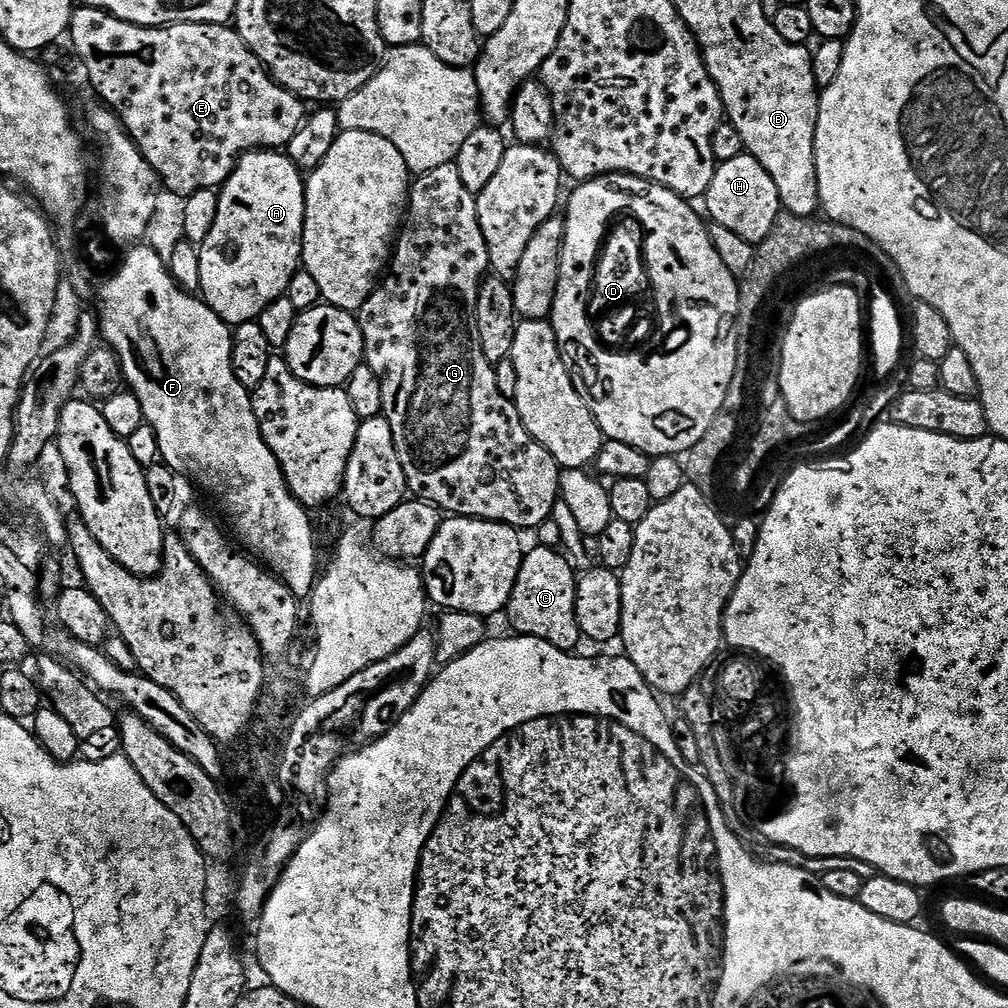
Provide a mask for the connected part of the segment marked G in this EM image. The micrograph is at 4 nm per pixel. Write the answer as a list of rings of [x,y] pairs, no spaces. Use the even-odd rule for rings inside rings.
[[[455,163],[438,166],[438,170],[430,170],[426,174],[415,177],[411,181],[406,205],[406,215],[394,244],[390,267],[386,275],[377,283],[370,298],[361,306],[358,319],[362,338],[364,339],[364,359],[378,374],[382,382],[382,415],[390,422],[390,430],[394,434],[394,446],[398,450],[398,462],[402,462],[402,470],[406,474],[408,491],[413,497],[426,500],[430,504],[452,516],[471,516],[473,520],[499,520],[517,530],[535,530],[542,522],[553,519],[552,512],[561,499],[560,473],[562,471],[551,454],[538,443],[526,430],[522,418],[518,414],[515,403],[498,390],[496,369],[482,354],[482,346],[476,340],[476,307],[478,306],[478,290],[485,276],[489,275],[488,247],[486,238],[482,238],[482,226],[478,222],[476,196],[466,190],[462,182],[462,174],[458,174]]]

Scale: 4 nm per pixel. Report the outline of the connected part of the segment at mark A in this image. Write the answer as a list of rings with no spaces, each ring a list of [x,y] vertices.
[[[253,150],[247,152],[236,163],[236,169],[230,174],[230,178],[219,189],[220,201],[218,202],[218,218],[214,218],[214,227],[210,229],[210,234],[206,234],[203,244],[199,245],[200,261],[202,262],[202,282],[200,283],[199,295],[205,304],[223,318],[225,324],[235,326],[245,324],[251,320],[259,321],[260,315],[274,301],[287,293],[290,286],[290,278],[298,271],[302,264],[304,255],[304,185],[305,177],[302,170],[296,165],[291,155],[285,154],[280,150]]]

